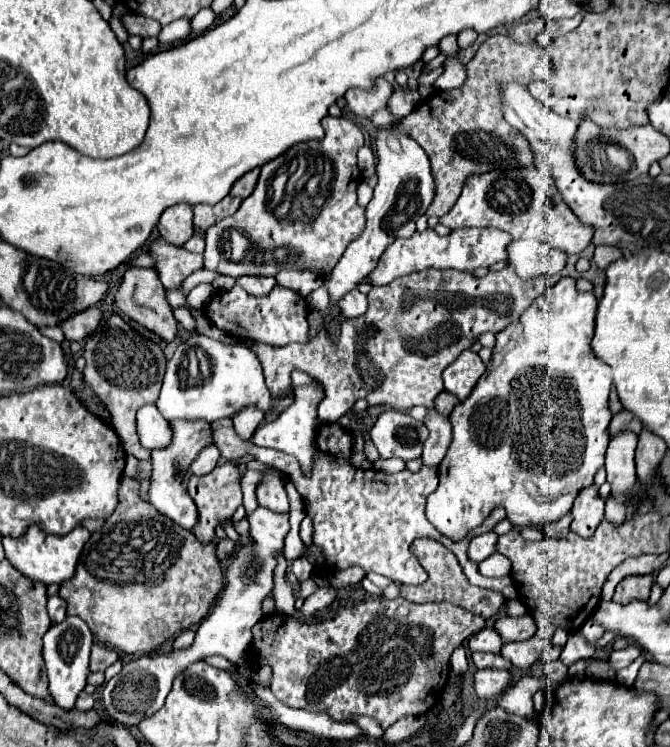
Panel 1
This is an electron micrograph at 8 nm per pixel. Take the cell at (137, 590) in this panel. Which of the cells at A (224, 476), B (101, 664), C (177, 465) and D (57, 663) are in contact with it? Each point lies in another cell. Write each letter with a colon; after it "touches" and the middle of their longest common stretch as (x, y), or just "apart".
A: touches (199, 540)
B: touches (108, 646)
C: touches (168, 517)
D: touches (85, 623)

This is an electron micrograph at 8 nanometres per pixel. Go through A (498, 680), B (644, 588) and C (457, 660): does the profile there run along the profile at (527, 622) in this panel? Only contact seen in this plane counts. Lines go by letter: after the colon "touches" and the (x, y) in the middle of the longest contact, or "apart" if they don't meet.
A: apart
B: apart
C: apart

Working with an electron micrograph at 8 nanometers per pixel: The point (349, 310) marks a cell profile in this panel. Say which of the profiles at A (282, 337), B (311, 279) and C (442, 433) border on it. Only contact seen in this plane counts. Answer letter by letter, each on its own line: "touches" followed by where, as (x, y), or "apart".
A: apart
B: apart
C: touches (362, 313)

